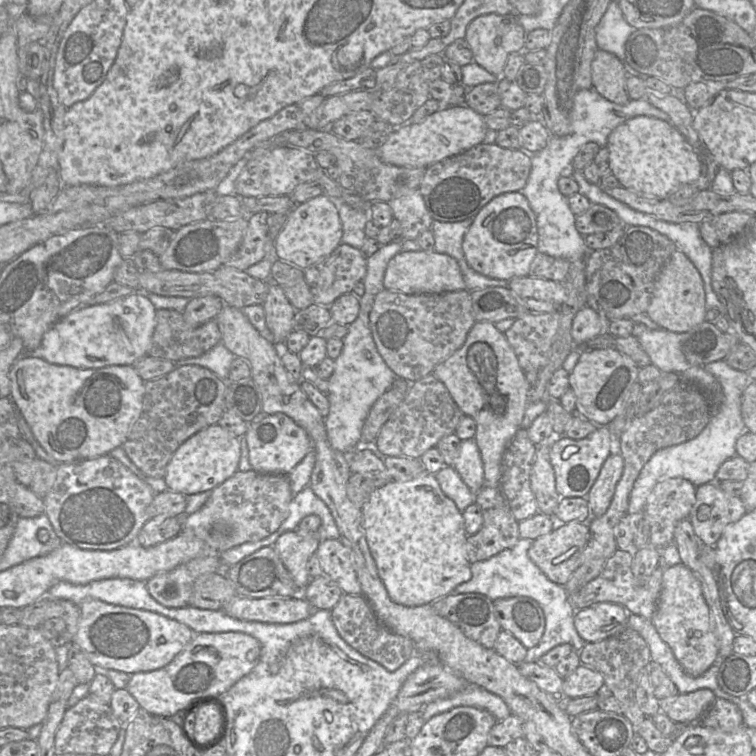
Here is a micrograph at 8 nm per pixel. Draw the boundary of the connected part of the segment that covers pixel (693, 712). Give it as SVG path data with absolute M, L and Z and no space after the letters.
M706 688L659 700L660 712L666 714L675 723L696 723L709 709L716 695Z

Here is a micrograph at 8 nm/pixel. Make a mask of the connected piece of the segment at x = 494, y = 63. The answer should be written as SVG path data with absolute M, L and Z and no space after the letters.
M486 14L470 22L466 29L465 41L470 45L473 53L473 62L483 67L488 72L500 78L511 53L525 51L526 31L512 15Z

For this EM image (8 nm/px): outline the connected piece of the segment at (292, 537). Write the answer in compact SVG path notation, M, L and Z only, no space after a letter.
M291 531L280 536L272 546L290 573L298 590L303 590L310 581L307 562L320 544L317 535L302 535Z

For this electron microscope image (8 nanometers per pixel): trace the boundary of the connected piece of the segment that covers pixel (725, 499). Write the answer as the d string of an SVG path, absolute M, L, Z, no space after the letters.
M707 483L697 487L696 501L688 519L703 543L715 547L726 527L747 512L740 497L727 494L717 483Z

